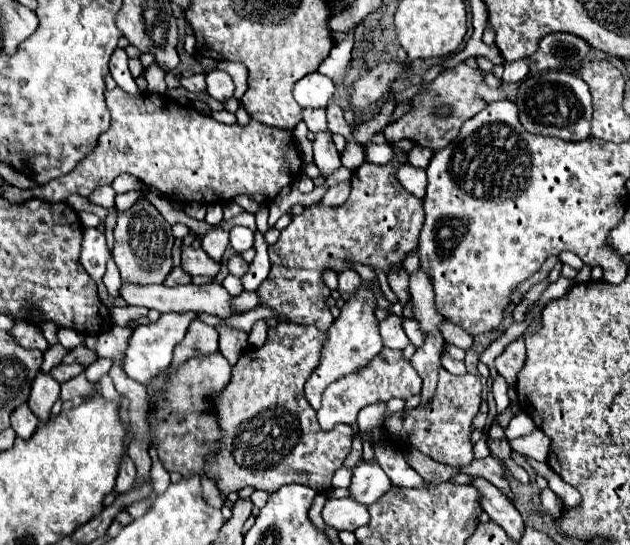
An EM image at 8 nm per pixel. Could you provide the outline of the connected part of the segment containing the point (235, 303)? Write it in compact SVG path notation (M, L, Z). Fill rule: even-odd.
M242 292L242 294L238 294L236 298L232 298L232 312L244 314L244 312L256 308L258 302L260 302L260 300L254 296L254 292Z

